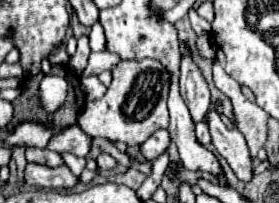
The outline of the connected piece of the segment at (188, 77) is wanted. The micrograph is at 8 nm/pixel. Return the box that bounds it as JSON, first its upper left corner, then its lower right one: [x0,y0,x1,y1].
[180,55,210,121]

